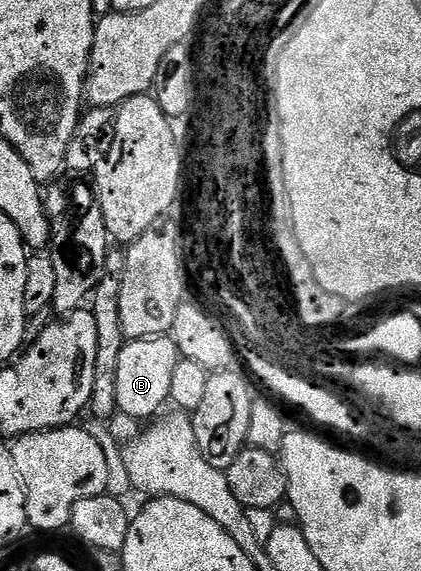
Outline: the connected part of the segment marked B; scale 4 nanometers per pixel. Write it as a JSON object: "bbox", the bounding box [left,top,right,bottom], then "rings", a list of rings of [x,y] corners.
{"bbox":[118,336,178,419],"rings":[[[172,336],[148,337],[138,341],[126,340],[123,351],[119,355],[118,410],[136,419],[156,418],[169,401],[171,379],[175,376],[178,360],[177,345]]]}

